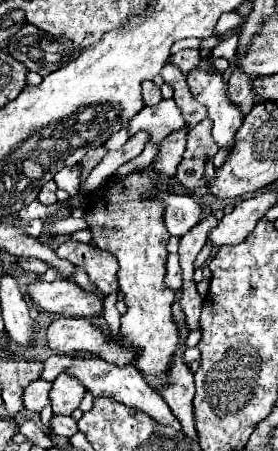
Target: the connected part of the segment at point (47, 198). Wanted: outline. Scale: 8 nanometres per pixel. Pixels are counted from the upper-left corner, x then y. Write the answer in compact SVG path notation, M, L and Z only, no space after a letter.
M49 180L49 182L47 182L47 186L43 186L43 188L41 188L41 192L39 192L39 202L41 202L41 204L45 204L45 206L49 206L49 204L57 202L57 198L55 198L55 190L57 190L55 180Z

